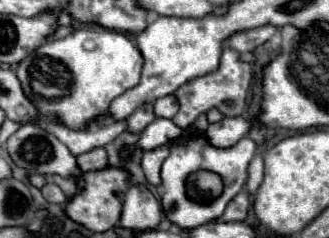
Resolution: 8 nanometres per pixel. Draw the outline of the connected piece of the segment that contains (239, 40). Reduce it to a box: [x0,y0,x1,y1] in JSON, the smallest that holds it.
[227,25,277,53]

